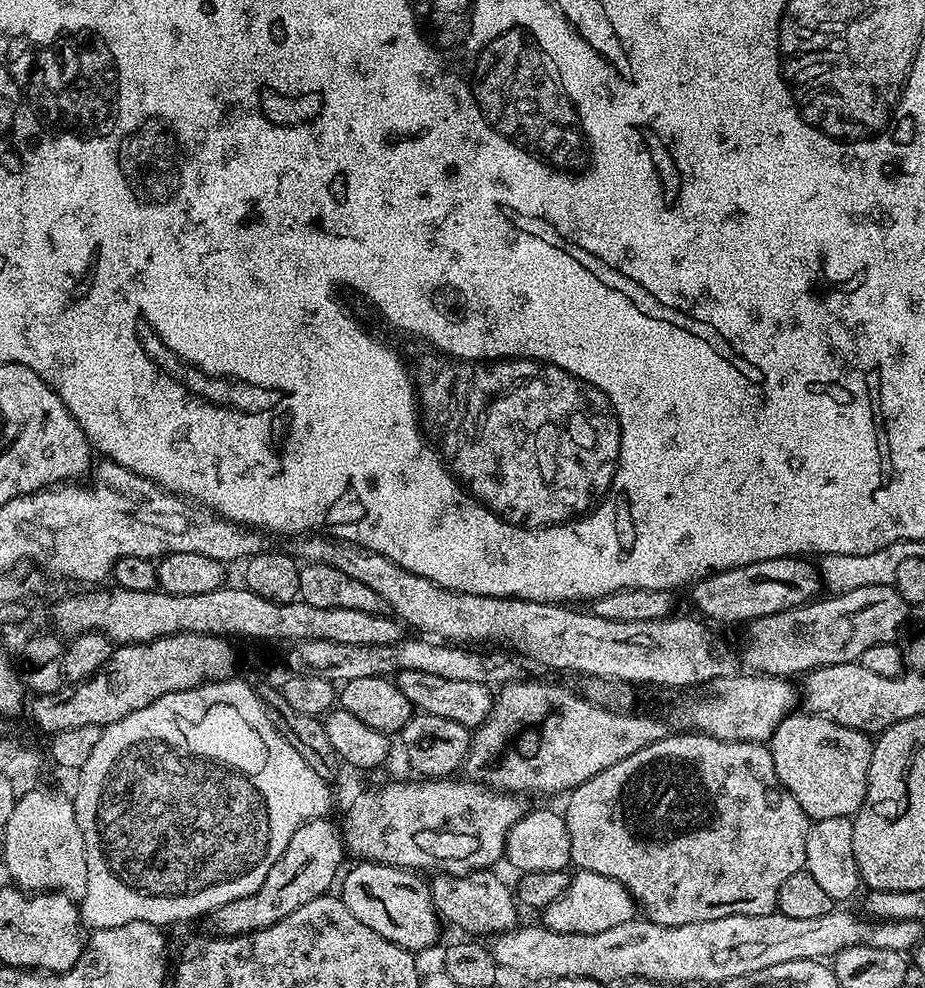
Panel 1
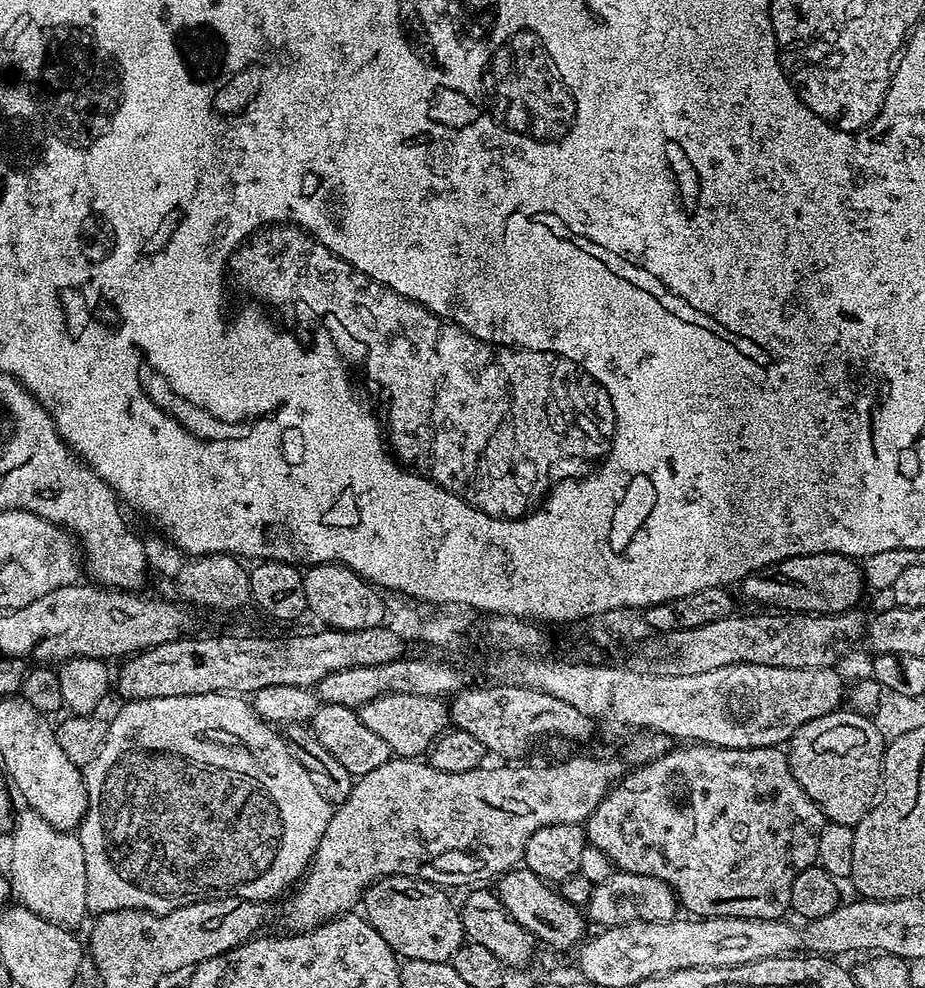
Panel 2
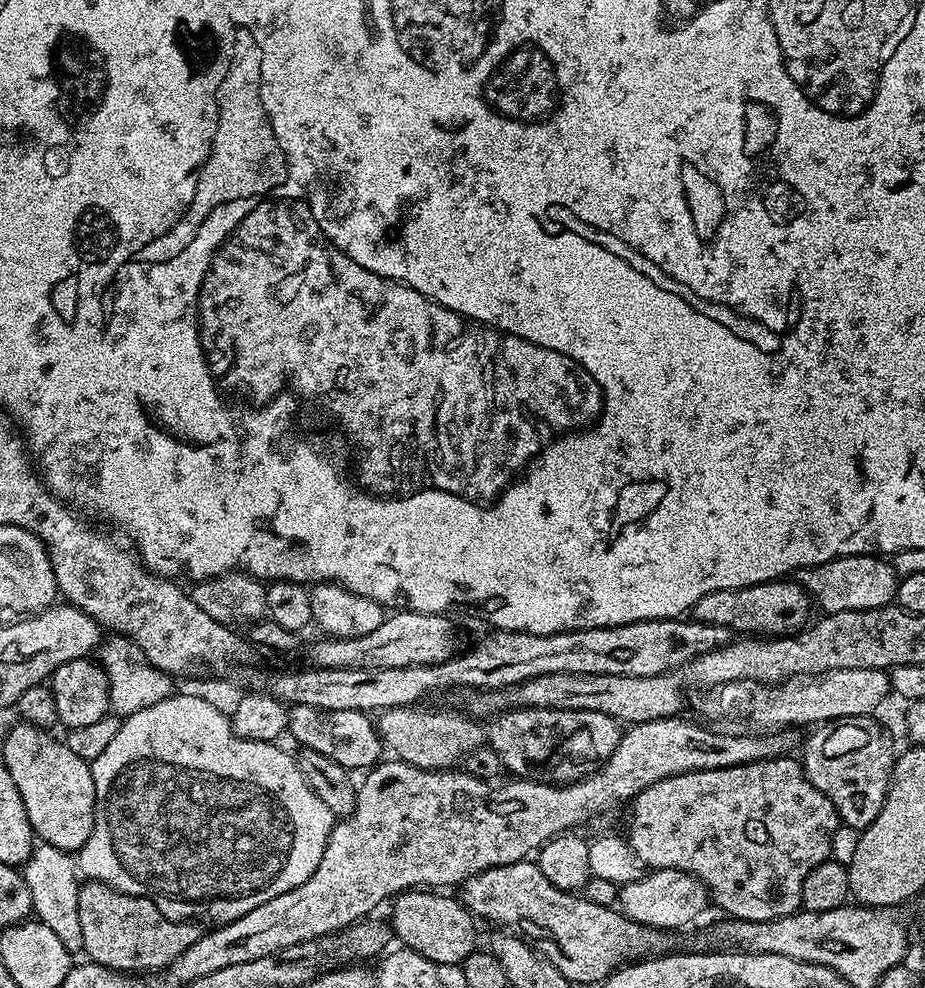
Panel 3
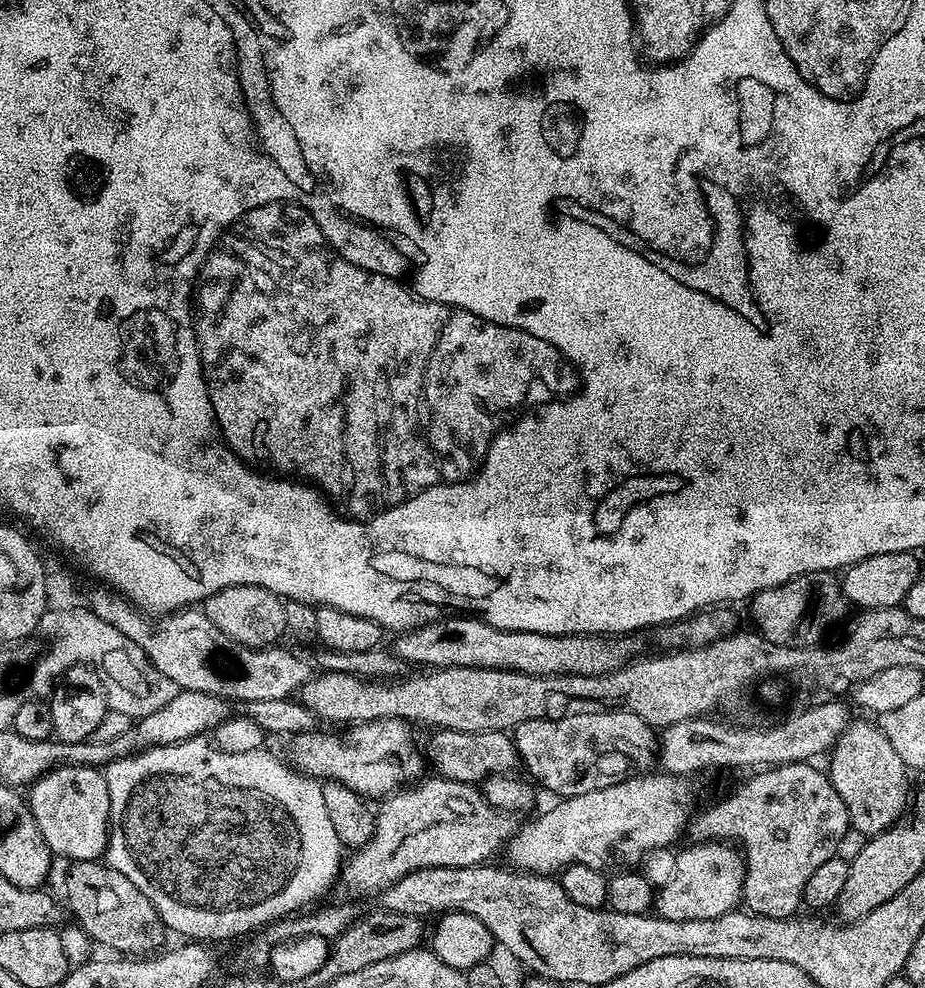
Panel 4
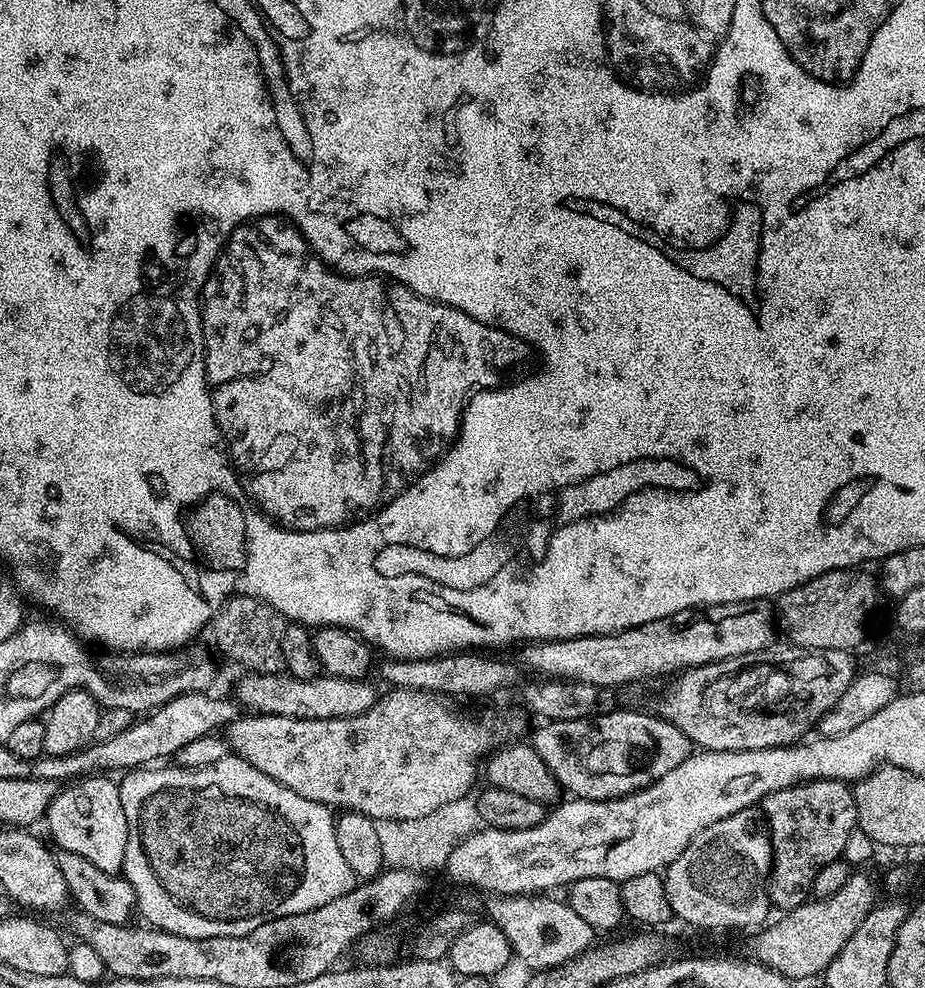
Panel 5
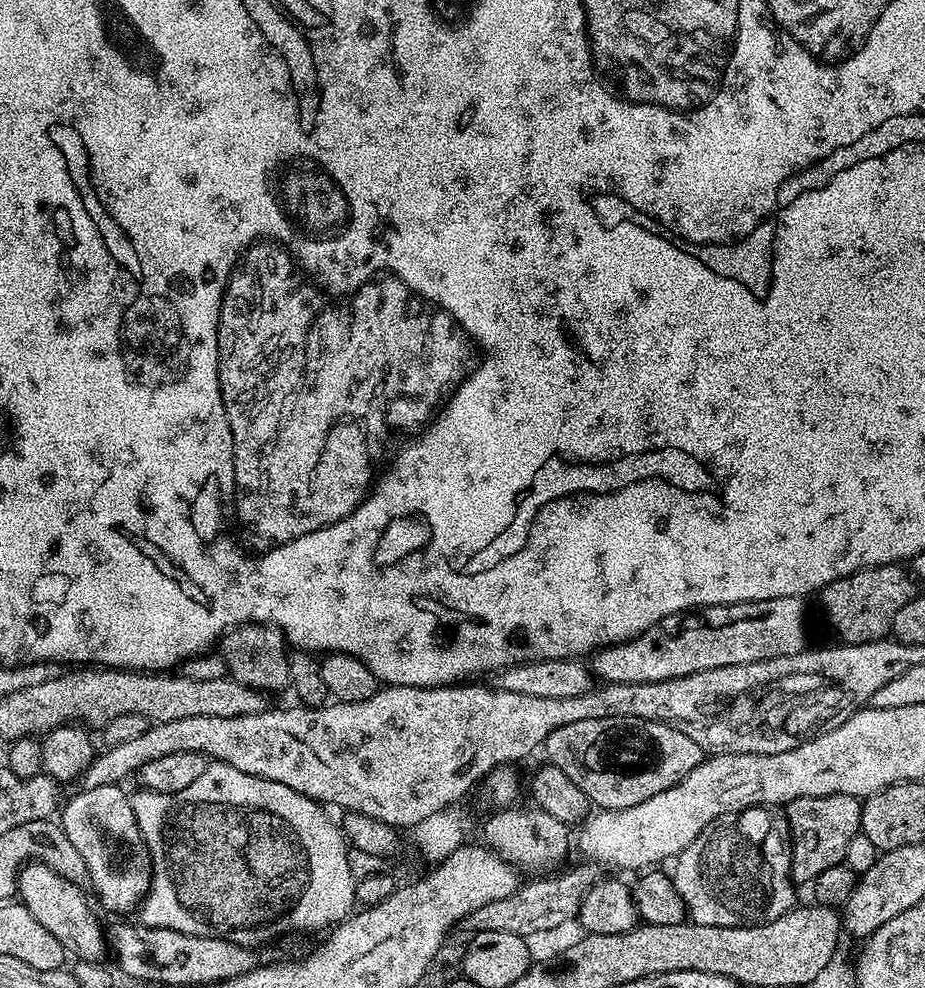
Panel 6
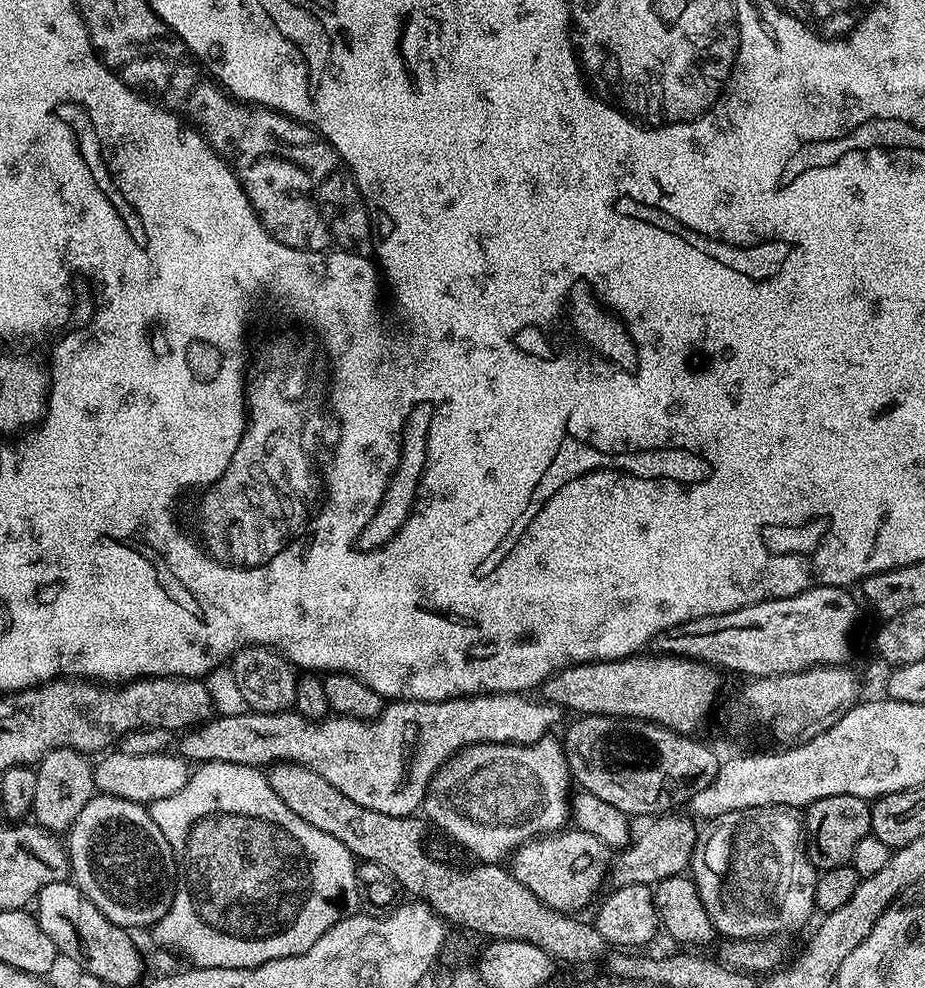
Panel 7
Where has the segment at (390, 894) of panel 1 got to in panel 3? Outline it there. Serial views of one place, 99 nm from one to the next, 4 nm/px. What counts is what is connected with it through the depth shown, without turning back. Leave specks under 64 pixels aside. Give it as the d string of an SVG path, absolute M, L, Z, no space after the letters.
M405 890L391 901L390 928L403 947L414 950L430 962L459 966L477 947L476 924L471 912L459 899L443 896L440 890Z

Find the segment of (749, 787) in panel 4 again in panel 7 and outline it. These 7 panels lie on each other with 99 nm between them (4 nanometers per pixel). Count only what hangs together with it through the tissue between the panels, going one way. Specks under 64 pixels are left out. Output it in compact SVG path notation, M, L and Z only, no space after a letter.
M834 794L830 798L818 798L818 802L807 805L802 823L806 833L808 857L817 870L851 864L858 842L862 842L862 838L871 833L872 804L850 794Z

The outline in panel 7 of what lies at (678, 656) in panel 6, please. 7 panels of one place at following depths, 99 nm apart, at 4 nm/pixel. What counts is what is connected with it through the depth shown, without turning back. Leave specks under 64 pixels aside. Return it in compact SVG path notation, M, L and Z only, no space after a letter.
M822 584L807 588L806 591L793 596L763 600L726 614L687 620L658 633L654 648L660 654L685 656L687 660L699 660L702 664L711 664L713 668L723 670L725 673L745 672L743 675L748 678L794 674L807 668L818 668L822 664L840 666L851 661L848 659L852 656L852 627L856 624L857 597L855 595L852 597L848 592L851 591L843 587L832 588L829 584Z

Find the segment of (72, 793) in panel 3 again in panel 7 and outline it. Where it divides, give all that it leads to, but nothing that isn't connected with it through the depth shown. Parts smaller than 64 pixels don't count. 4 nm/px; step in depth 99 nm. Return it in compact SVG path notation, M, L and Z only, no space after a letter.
M103 794L93 796L90 802L86 802L86 807L82 809L82 814L78 814L78 818L72 823L71 828L68 829L66 833L66 847L68 850L71 879L76 887L86 894L86 898L90 898L90 902L94 902L94 906L98 906L98 910L102 910L102 914L106 914L106 918L110 918L110 922L114 922L120 928L129 930L137 930L136 928L148 930L151 929L152 925L160 921L166 914L166 910L170 910L178 883L176 859L172 853L170 842L166 842L166 834L162 834L162 830L158 830L158 826L154 826L154 818L150 815L145 805L135 804L129 800Z

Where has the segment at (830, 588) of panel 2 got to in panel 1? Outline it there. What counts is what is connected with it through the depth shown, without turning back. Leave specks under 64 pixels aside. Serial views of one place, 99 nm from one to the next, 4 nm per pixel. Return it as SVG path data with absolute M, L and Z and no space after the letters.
M783 556L716 572L705 580L697 580L691 585L691 592L692 604L701 617L720 624L736 624L739 620L751 622L799 604L810 604L821 595L822 585L819 567L811 559Z

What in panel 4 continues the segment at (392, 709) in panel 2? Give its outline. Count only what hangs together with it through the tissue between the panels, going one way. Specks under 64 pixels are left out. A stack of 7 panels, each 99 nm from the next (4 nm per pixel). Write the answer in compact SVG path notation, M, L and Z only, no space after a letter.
M438 728L427 733L428 741L422 744L427 763L434 767L435 775L445 780L479 785L488 776L508 774L520 764L516 741L508 732L459 732Z

